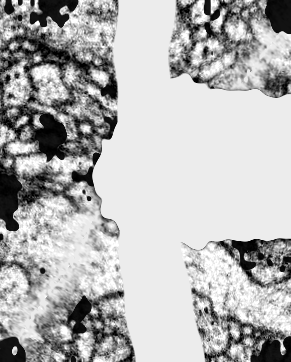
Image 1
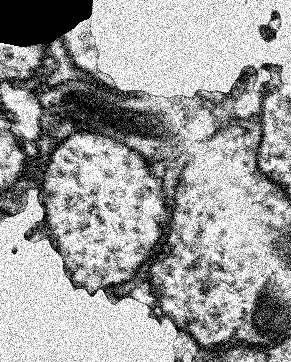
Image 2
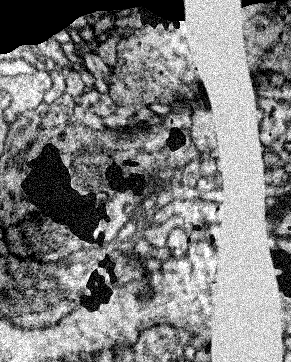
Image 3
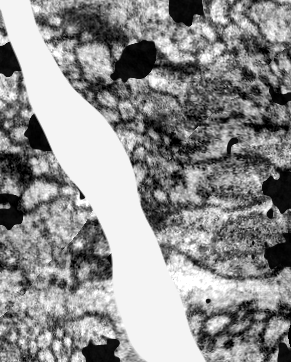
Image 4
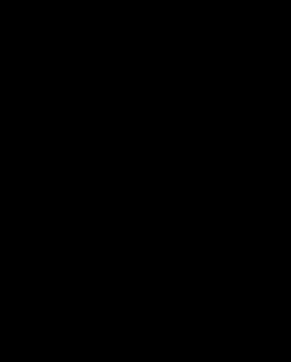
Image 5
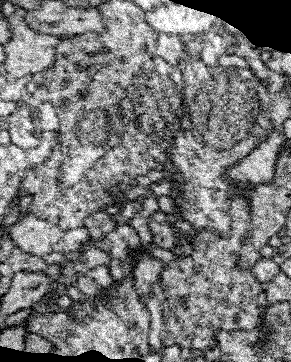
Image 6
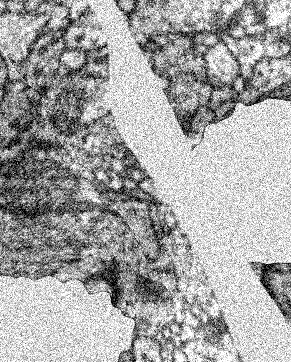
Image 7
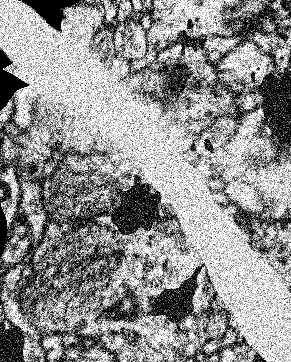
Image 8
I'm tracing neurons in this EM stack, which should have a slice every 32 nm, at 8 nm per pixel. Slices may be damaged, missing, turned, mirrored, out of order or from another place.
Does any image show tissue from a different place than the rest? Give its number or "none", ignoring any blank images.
2

